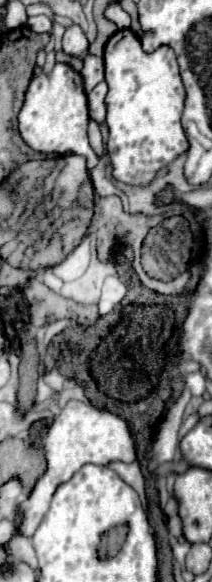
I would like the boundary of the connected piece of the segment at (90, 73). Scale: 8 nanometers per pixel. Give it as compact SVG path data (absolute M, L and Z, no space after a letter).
M92 56L92 65L85 65L85 73L80 73L83 76L84 88L85 92L89 92L89 90L93 90L97 84L104 80L104 60L103 60L103 73L99 73L99 70L102 65L102 59L99 59L96 56Z

